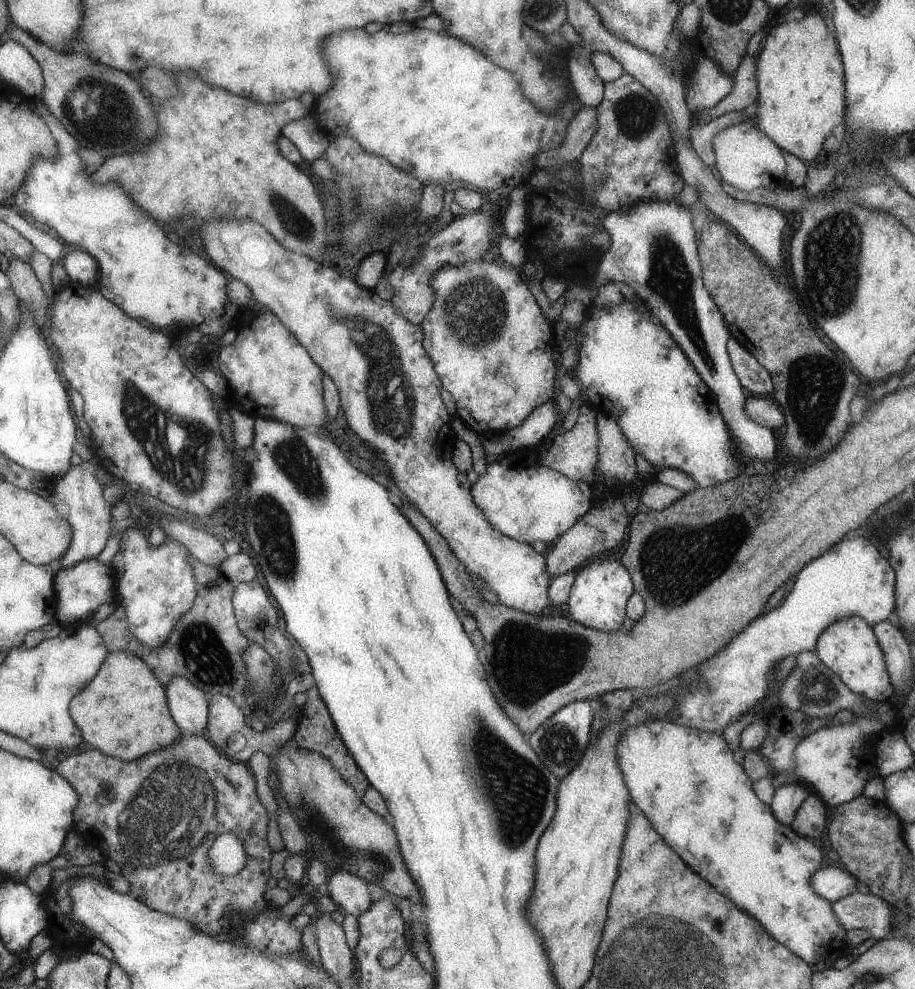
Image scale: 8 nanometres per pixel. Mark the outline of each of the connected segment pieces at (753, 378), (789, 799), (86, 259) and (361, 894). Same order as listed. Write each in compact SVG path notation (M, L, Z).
M731 336L727 342L727 351L733 372L740 377L745 390L754 397L771 396L775 386L772 384L768 369L744 345Z
M785 783L774 790L770 808L782 825L790 826L796 815L797 808L808 795L814 792L809 784Z
M75 250L64 254L61 264L65 265L72 284L99 286L100 264L89 251Z
M344 871L332 873L326 882L326 889L329 898L345 911L345 915L358 917L375 899L369 884Z

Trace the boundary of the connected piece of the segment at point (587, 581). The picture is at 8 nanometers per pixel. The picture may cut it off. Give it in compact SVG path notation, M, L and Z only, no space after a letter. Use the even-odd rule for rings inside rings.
M601 558L597 563L589 563L576 572L576 579L572 582L567 599L566 616L579 624L601 632L615 632L621 628L621 621L625 617L625 608L634 586L631 574L621 562L608 561Z

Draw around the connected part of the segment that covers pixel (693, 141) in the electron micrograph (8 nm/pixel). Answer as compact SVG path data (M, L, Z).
M739 110L729 111L721 116L710 120L703 126L689 127L689 144L691 144L695 154L706 164L712 167L716 163L715 149L713 148L712 138L723 128L737 124L745 119L743 113Z

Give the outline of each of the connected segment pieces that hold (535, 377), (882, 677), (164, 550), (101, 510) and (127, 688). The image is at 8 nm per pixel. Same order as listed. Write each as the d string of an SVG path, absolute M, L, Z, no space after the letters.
M496 256L467 262L457 268L443 264L429 278L429 286L433 288L435 300L419 324L424 334L423 346L442 387L457 404L455 416L461 416L467 428L486 439L519 427L540 404L551 398L555 380L555 366L551 360L554 325L543 316L533 294L519 276L519 270L513 270Z
M849 616L849 618L833 622L816 639L814 651L817 658L835 676L838 676L851 692L877 702L888 702L893 696L893 686L888 676L884 652L876 640L872 626L867 621L861 620L861 616Z
M125 527L124 531L120 549L112 558L117 578L114 604L125 608L128 630L137 640L141 640L141 644L161 648L161 644L165 644L172 634L177 620L192 607L196 598L198 583L189 562L190 552L181 542L167 537L159 546L151 546L147 542L147 528Z
M93 456L91 460L72 466L64 479L55 487L53 499L62 505L69 524L73 525L73 542L64 557L59 560L58 569L73 567L89 558L97 558L105 550L107 540L112 536L110 525L115 522L111 517L112 502L108 494L105 494L107 490L95 477L94 472L99 467L101 466L97 458Z
M125 650L108 652L97 676L71 701L70 712L87 743L125 762L177 744L184 735L168 710L167 693L156 674L139 656Z

